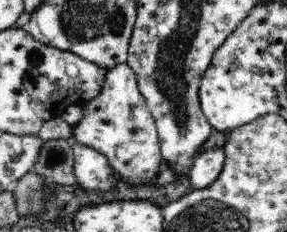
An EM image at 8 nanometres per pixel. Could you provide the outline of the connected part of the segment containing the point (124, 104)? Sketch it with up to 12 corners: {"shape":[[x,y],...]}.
{"shape":[[127,63],[106,69],[71,140],[150,185],[157,125]]}

